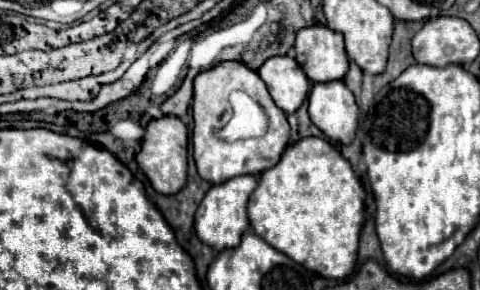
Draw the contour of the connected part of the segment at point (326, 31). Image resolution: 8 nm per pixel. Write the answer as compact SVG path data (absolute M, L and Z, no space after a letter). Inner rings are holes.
M311 25L297 31L295 59L313 83L343 79L349 67L343 35L325 25Z

